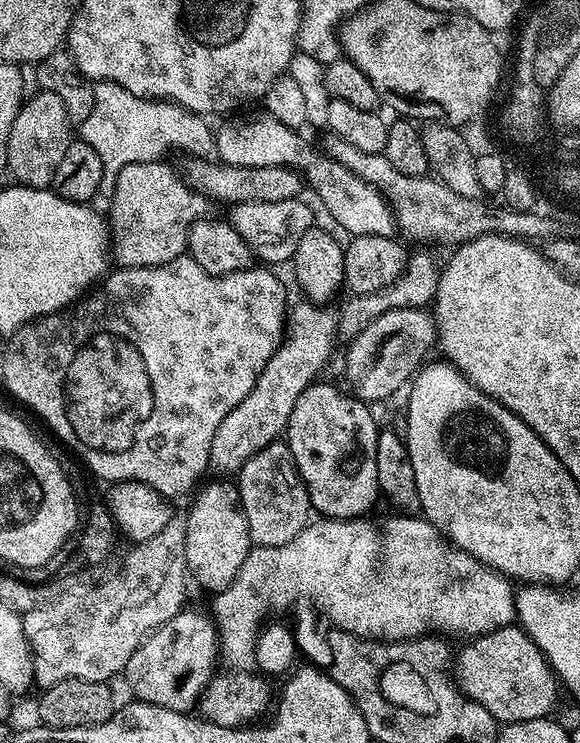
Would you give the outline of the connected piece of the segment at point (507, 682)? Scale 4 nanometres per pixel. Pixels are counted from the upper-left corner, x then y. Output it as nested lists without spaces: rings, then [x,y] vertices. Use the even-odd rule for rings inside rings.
[[[519,626],[499,628],[475,637],[454,656],[454,683],[478,706],[490,710],[501,725],[542,720],[556,708],[558,681],[548,660]]]

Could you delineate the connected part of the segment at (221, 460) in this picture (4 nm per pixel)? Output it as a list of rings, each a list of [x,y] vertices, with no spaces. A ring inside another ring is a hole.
[[[303,302],[293,303],[286,313],[286,335],[280,349],[266,362],[254,390],[222,418],[222,426],[210,442],[211,471],[216,474],[239,474],[242,466],[266,446],[277,443],[287,433],[290,414],[294,414],[294,402],[298,394],[306,390],[317,379],[320,371],[329,367],[335,342],[338,342],[339,315],[337,309],[323,304]],[[334,345],[334,346],[333,346]],[[216,471],[216,472],[215,472]],[[232,472],[232,473],[228,473]]]

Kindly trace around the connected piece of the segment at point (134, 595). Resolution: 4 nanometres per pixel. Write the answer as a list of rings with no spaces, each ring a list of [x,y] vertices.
[[[174,514],[159,534],[146,542],[135,545],[133,552],[124,560],[124,565],[109,580],[97,588],[88,588],[84,593],[68,592],[57,595],[51,604],[43,604],[23,613],[26,642],[32,651],[33,677],[41,689],[54,686],[63,680],[78,678],[98,682],[111,681],[111,676],[120,676],[130,662],[130,654],[150,634],[174,618],[185,607],[184,587],[190,584],[186,566],[186,519]]]

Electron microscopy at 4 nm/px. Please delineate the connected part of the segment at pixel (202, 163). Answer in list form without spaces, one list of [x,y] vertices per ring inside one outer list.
[[[188,158],[183,162],[185,164],[184,168],[182,167],[182,175],[188,185],[212,202],[228,200],[229,205],[242,202],[286,202],[301,195],[300,173],[286,166],[230,166],[212,158]]]

